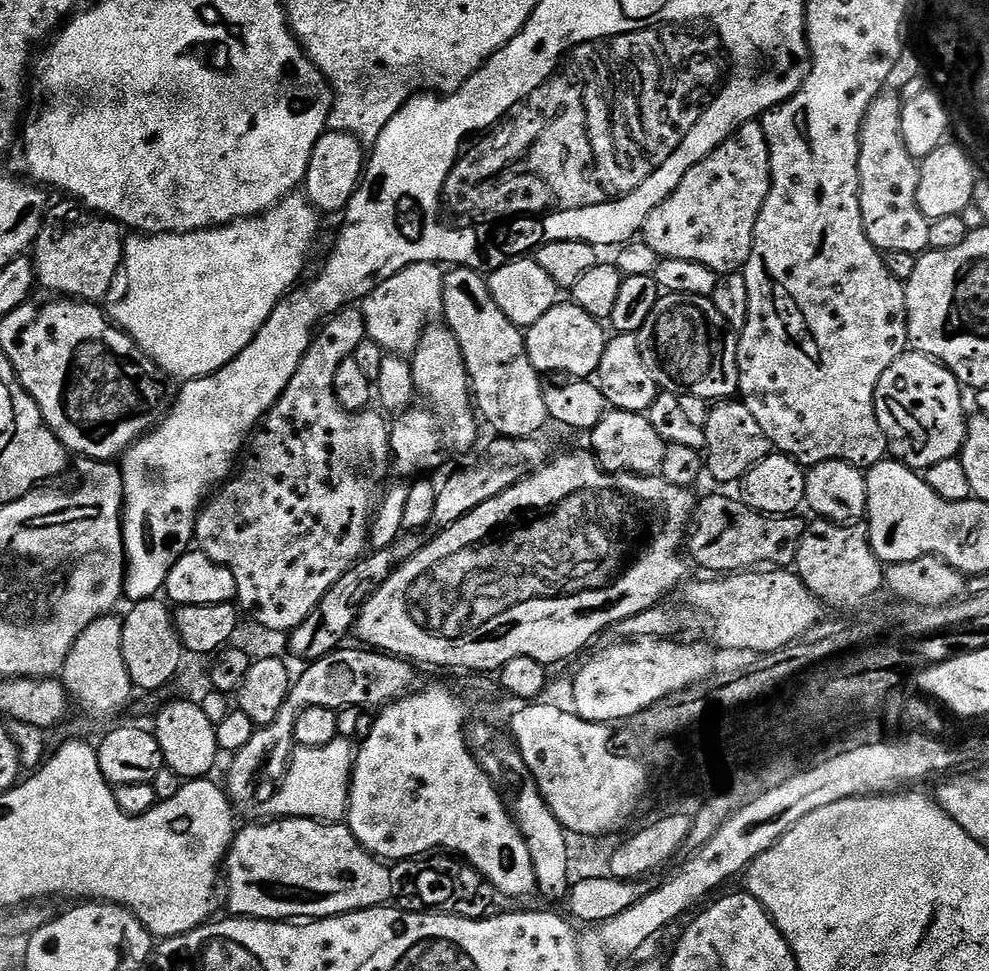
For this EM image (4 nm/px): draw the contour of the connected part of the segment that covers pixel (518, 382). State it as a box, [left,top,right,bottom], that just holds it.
[442,267,550,441]

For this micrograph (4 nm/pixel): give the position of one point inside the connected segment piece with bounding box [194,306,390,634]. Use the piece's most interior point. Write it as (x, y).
(294, 521)

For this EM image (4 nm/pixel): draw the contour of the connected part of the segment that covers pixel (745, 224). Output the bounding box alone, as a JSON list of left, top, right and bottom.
[643,123,772,274]

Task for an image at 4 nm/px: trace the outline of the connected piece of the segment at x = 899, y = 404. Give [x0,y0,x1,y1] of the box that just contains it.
[874,350,968,470]

